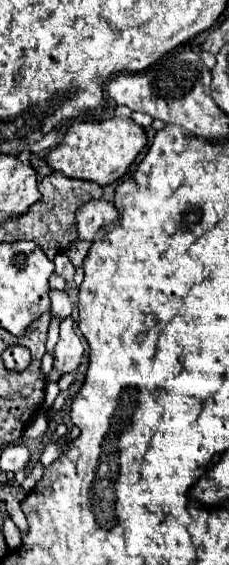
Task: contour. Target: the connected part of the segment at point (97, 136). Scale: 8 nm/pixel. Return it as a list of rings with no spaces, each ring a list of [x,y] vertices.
[[[112,117],[102,121],[74,121],[70,124],[62,143],[50,151],[48,165],[66,177],[94,181],[98,185],[112,185],[126,175],[138,153],[146,145],[144,129],[132,119]]]

